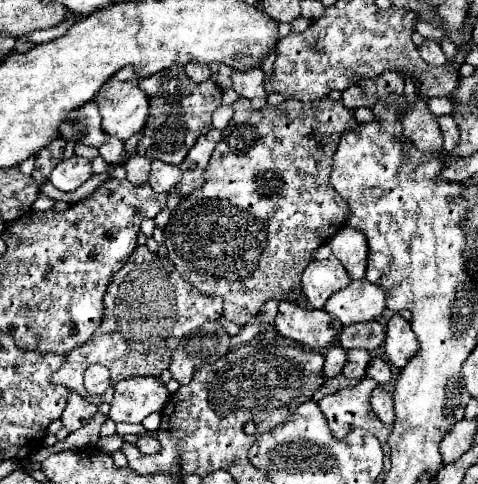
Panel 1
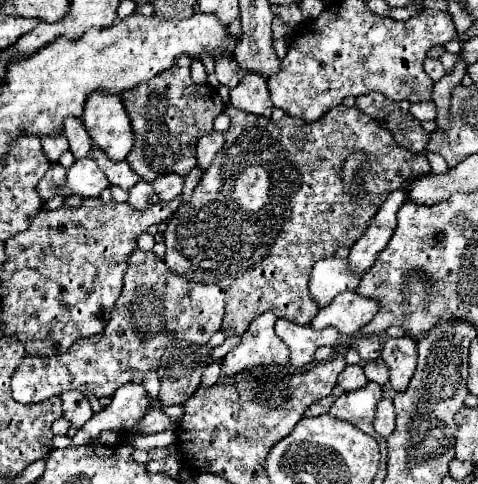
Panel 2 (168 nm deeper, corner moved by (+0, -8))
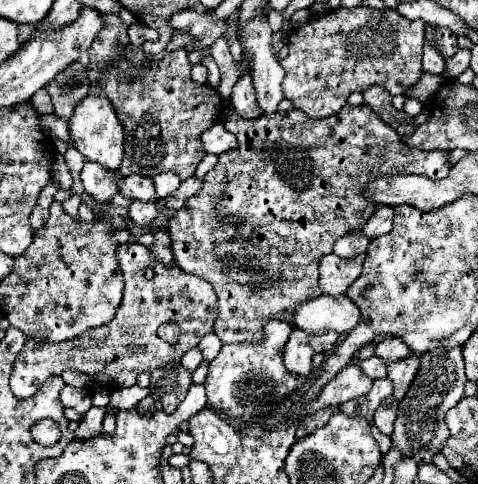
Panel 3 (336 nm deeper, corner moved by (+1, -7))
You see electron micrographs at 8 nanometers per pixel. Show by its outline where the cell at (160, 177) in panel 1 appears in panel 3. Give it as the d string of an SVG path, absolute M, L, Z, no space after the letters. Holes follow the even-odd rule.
M159 173L159 175L155 175L153 177L153 183L155 183L155 191L157 191L157 195L159 195L159 199L165 199L167 195L171 195L177 187L179 187L179 183L181 183L181 179L175 175L175 173Z

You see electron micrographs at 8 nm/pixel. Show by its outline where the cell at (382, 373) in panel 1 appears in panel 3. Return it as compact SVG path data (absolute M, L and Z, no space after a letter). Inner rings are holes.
M369 357L369 359L361 361L359 367L361 367L363 373L369 375L371 379L383 379L383 377L387 377L387 365L385 365L383 359L379 359L379 357Z

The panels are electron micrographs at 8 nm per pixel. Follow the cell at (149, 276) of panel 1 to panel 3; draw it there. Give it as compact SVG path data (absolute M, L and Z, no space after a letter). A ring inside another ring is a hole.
M141 243L120 244L116 255L124 276L123 301L121 301L117 315L107 325L85 331L83 335L63 341L63 343L49 343L47 339L27 339L25 349L21 349L21 353L17 355L13 373L11 373L11 389L17 399L27 399L27 397L35 395L35 391L47 381L47 377L61 375L65 369L77 369L91 377L99 377L99 381L103 381L103 383L115 383L115 385L105 385L105 387L113 387L113 391L131 387L131 385L135 385L139 373L153 373L155 369L167 367L171 363L177 365L189 349L197 347L197 343L201 341L203 335L213 331L213 323L217 319L217 295L209 281L189 275L189 273L181 271L179 267L167 267L167 265L155 261L151 251ZM169 321L175 321L181 327L181 337L179 337L177 345L167 345L157 337L159 325L169 323Z

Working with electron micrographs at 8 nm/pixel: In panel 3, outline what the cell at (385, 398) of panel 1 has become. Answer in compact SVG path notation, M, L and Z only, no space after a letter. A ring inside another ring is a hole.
M389 397L385 399L377 411L375 411L375 417L373 417L373 423L375 427L385 433L385 435L391 435L393 431L393 423L395 423L395 417L397 417L397 411L399 411L399 403L395 397Z

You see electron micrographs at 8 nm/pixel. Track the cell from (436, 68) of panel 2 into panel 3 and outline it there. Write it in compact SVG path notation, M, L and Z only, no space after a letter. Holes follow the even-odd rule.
M425 39L423 45L423 71L433 73L433 75L441 75L445 69L445 59L437 53L437 49Z

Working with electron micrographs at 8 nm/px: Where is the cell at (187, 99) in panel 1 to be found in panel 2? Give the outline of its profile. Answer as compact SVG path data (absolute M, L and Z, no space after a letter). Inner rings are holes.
M180 56L168 72L160 72L160 76L154 76L152 80L138 84L136 88L120 94L124 100L124 106L128 110L128 116L132 120L132 130L134 130L134 148L128 154L126 162L146 182L152 182L156 176L168 174L168 172L178 174L178 176L186 176L196 166L196 140L200 136L212 132L214 118L218 114L222 114L222 110L224 110L224 102L220 100L218 92L212 86L208 86L208 84L196 86L192 82L190 62L192 62L190 56Z

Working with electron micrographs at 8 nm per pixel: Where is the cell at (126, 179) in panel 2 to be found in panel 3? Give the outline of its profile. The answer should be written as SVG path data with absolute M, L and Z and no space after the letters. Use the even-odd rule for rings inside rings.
M129 175L123 179L121 195L127 199L137 199L137 201L157 201L153 181L141 175Z

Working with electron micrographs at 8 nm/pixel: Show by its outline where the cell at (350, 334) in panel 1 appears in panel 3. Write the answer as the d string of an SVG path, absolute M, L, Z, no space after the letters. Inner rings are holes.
M387 337L381 343L377 343L375 355L381 357L385 363L393 363L413 355L413 351L407 347L407 343L403 343L401 337Z

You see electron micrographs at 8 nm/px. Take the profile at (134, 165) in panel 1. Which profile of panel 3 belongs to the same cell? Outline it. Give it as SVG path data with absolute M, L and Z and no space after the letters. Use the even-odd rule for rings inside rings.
M131 201L129 207L129 219L137 225L149 225L157 217L155 203L143 203L143 201Z

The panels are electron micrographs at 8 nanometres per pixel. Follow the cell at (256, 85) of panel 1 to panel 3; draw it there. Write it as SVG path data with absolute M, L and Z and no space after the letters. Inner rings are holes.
M243 75L237 85L233 87L233 93L231 93L231 105L233 105L233 111L237 115L241 115L243 119L255 119L259 115L263 115L261 107L257 105L257 99L255 99L255 89L251 87L251 75Z

